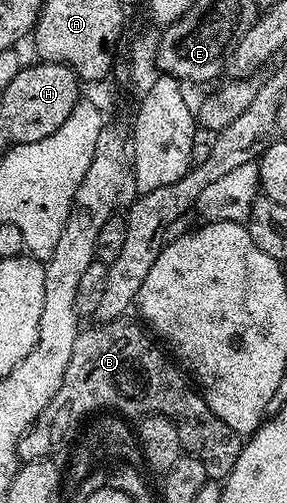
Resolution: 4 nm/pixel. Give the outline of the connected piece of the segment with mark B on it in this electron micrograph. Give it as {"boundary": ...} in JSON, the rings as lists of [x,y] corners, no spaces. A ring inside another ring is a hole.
{"boundary":[[[128,320],[106,321],[97,324],[97,329],[85,328],[80,332],[62,387],[58,387],[58,395],[50,399],[42,415],[38,415],[34,424],[25,431],[18,443],[17,458],[24,463],[51,458],[56,455],[52,453],[58,452],[68,440],[71,442],[77,436],[80,420],[82,425],[85,418],[97,411],[115,411],[128,419],[161,413],[172,420],[174,427],[178,427],[181,450],[201,461],[209,479],[223,482],[230,471],[234,471],[234,463],[238,463],[241,434],[226,427],[226,423],[210,411],[193,382],[172,366],[173,358],[147,332],[144,334]]]}

